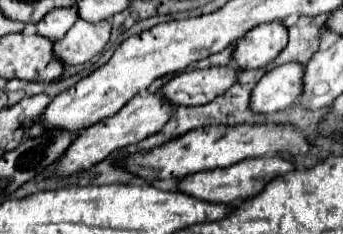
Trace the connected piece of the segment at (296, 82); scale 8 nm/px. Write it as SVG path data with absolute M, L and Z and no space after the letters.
M287 62L267 72L251 94L251 108L255 112L277 112L293 106L303 94L305 66Z

